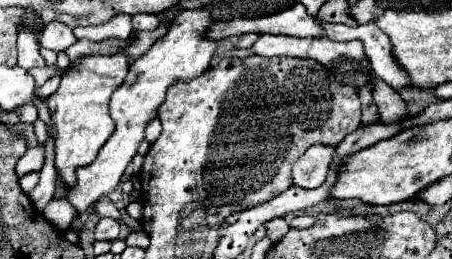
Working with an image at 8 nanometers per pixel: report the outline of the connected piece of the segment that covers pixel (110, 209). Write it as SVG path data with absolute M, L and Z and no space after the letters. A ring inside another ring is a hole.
M108 195L100 197L100 199L94 203L94 209L96 209L96 213L98 213L100 217L114 217L114 219L124 219L126 223L128 223L128 219L130 219L126 213L118 213L116 205L110 201L110 197L108 197Z

